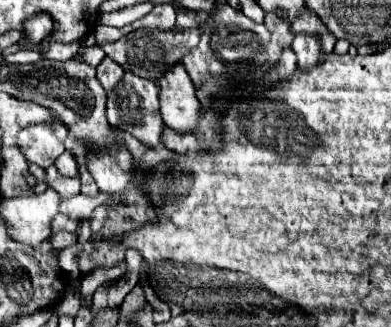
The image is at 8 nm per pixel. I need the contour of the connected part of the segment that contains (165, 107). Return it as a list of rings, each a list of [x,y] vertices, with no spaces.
[[[175,65],[163,81],[157,81],[161,89],[161,115],[167,127],[185,135],[195,133],[201,121],[201,103],[195,95],[195,87],[183,65]]]

